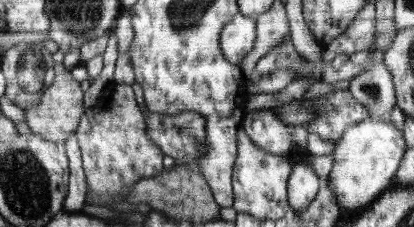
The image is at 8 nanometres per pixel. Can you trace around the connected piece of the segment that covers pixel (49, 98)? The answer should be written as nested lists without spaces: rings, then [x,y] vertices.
[[[69,71],[57,74],[53,84],[40,97],[35,108],[23,109],[25,121],[33,134],[38,134],[44,141],[65,144],[79,127],[79,117],[83,115],[83,89],[79,81],[67,77]]]

